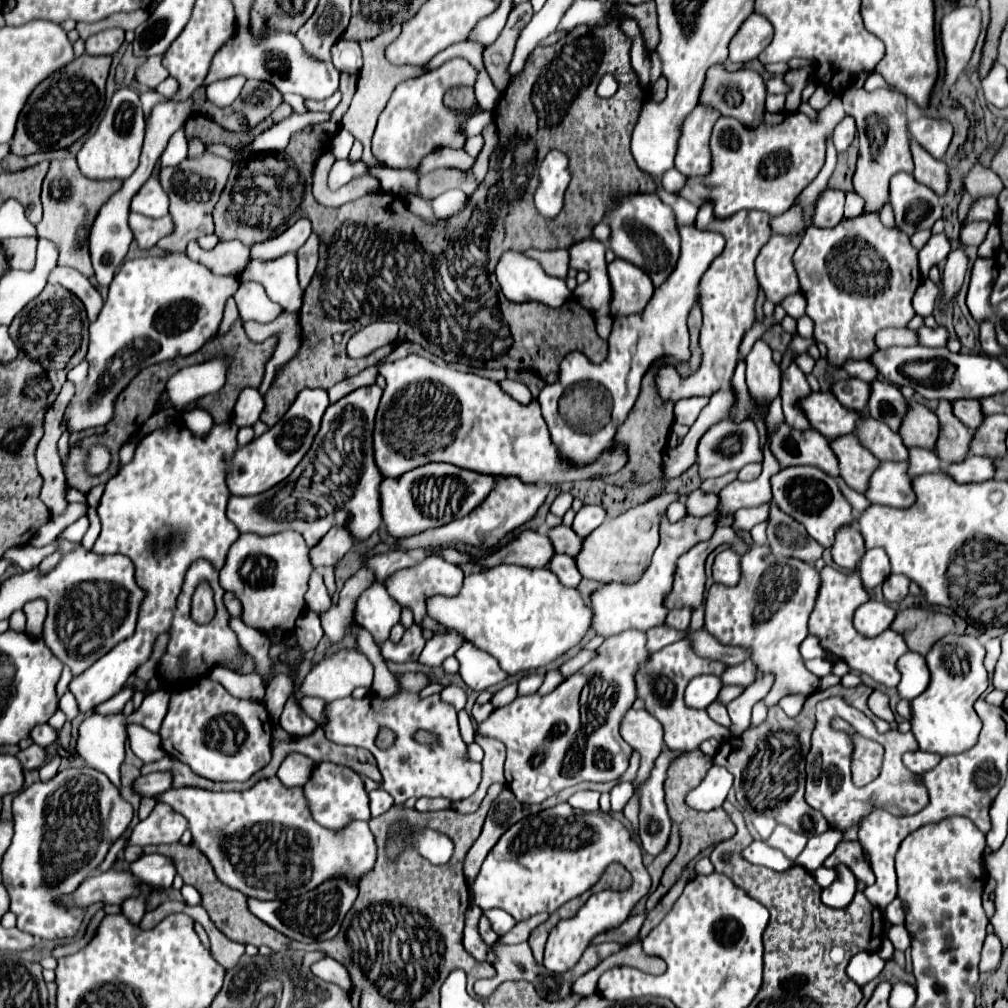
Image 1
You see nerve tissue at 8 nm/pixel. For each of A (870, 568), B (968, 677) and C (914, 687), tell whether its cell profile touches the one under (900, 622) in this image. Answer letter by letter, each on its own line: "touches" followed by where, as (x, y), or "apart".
A: apart
B: touches (939, 640)
C: touches (917, 652)

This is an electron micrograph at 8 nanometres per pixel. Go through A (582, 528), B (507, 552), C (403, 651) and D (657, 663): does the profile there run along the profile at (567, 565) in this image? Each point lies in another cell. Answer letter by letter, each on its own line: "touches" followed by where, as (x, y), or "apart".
A: apart
B: touches (551, 559)
C: apart
D: apart

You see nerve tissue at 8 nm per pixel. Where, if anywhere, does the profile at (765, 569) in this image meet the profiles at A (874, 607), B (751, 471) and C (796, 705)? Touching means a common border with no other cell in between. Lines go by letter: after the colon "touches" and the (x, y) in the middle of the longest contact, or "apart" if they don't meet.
A: apart
B: apart
C: touches (792, 694)

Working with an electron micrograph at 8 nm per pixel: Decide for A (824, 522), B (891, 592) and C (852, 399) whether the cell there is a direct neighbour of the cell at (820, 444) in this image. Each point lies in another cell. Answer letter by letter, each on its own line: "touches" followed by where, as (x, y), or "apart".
A: touches (813, 466)
B: apart
C: apart

